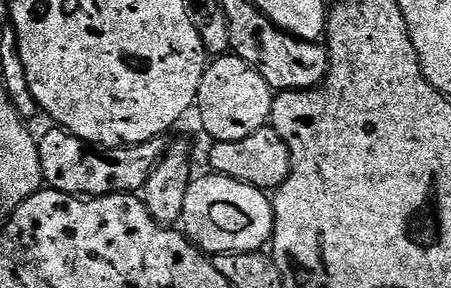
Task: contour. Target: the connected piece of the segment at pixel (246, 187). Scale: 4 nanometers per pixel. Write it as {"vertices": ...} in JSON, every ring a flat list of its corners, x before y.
{"vertices":[[209,173,208,178,197,177,188,185,186,204,180,217,183,233,189,242,196,243,205,254,233,254,234,252,263,251,272,240,272,200,265,191,254,188,250,184,242,184,238,180,224,178,220,174]]}

